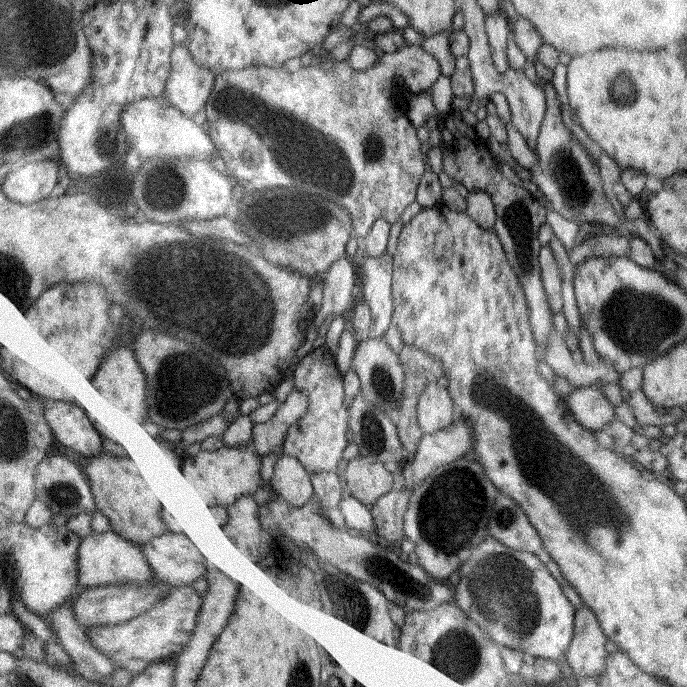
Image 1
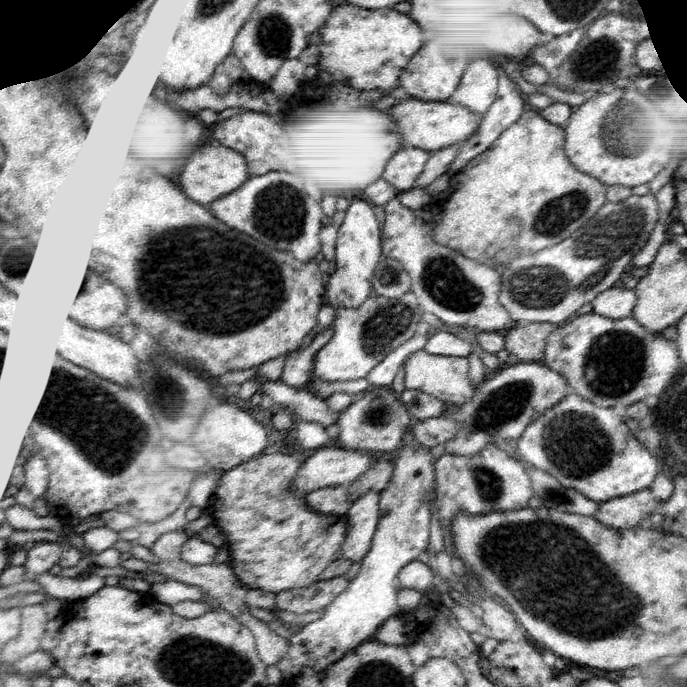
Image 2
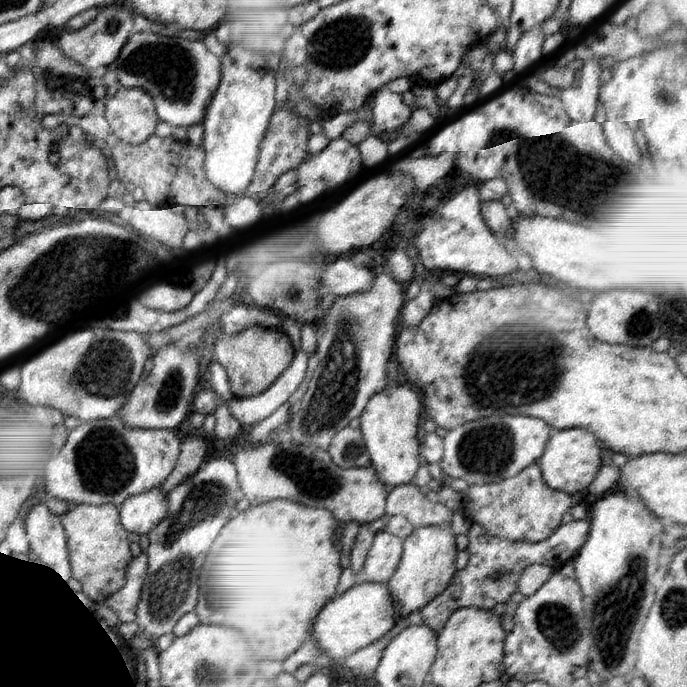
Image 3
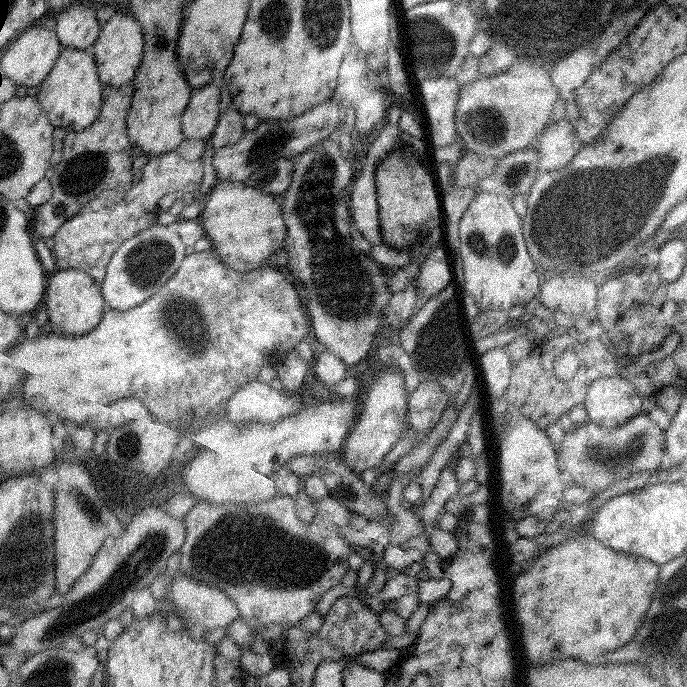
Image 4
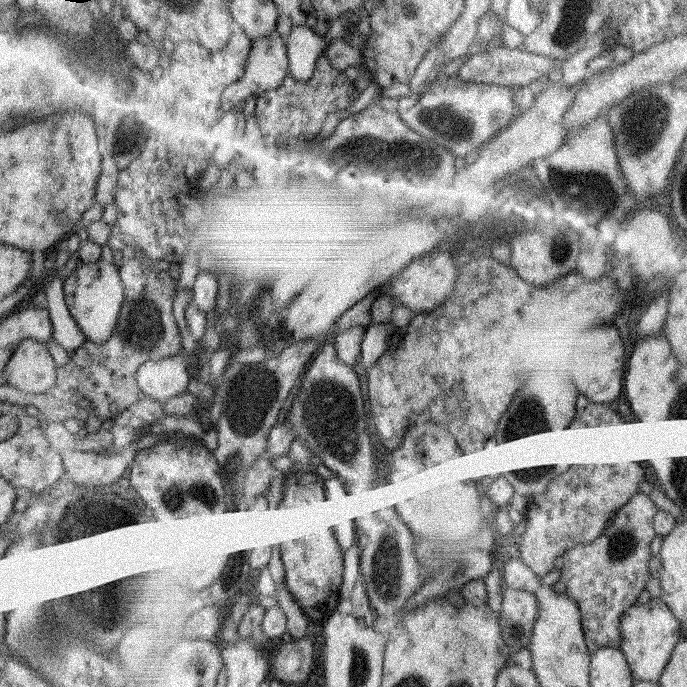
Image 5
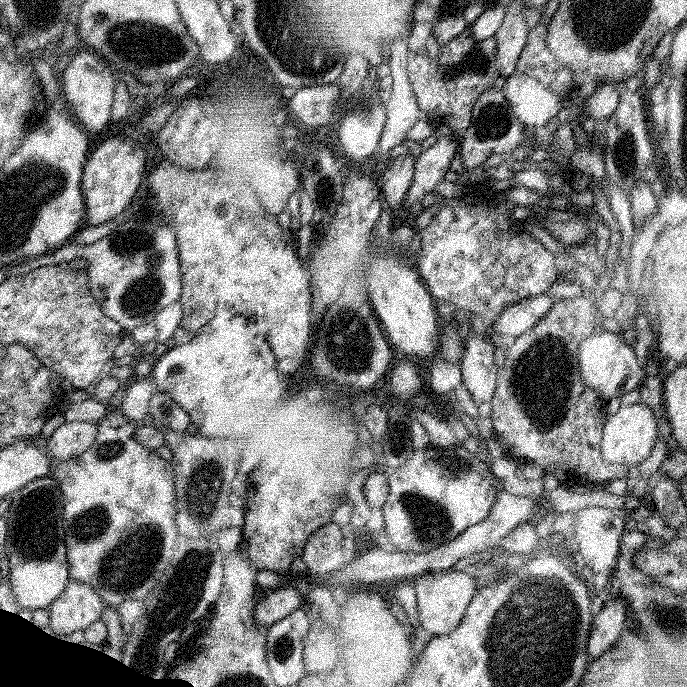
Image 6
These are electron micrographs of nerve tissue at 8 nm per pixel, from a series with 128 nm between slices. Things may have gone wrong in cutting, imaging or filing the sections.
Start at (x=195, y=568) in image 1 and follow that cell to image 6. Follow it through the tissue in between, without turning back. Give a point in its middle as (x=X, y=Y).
(x=73, y=439)

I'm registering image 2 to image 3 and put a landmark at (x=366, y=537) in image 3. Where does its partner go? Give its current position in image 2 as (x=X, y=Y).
(x=412, y=188)

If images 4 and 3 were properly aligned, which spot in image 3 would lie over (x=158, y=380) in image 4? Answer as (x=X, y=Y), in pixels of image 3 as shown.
(x=565, y=340)

